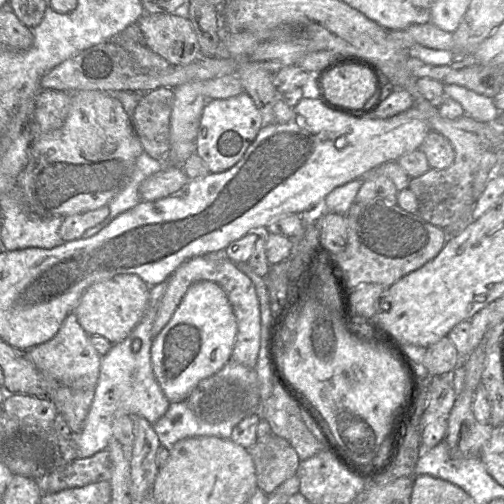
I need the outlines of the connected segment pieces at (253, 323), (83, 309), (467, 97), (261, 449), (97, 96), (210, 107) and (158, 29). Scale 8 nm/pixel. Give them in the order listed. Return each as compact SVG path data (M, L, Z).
M221 254L193 257L182 263L166 280L165 293L160 301L152 327L152 340L169 322L188 288L197 281L213 281L225 292L237 320L237 336L231 359L248 367L255 368L260 348L261 320L260 306L255 286L251 279L238 269L237 265Z
M119 274L86 289L73 312L89 335L103 336L115 344L126 338L142 319L148 306L150 288L135 274Z
M444 84L445 97L450 97L463 107L465 114L483 122L497 123L502 113L491 97L479 94L458 84Z
M272 434L268 439L258 439L246 450L255 465L257 486L267 495L296 475L300 460L287 440Z
M100 90L74 92L72 105L63 125L36 137L30 145L27 162L17 178L26 212L32 217L50 218L96 210L107 205L129 182L137 157L143 152L131 117L111 93Z
M247 92L224 99L208 99L200 119L195 152L211 173L226 171L242 158L261 127L261 113Z
M144 13L137 24L143 43L171 65L185 65L201 56L197 34L187 16Z

